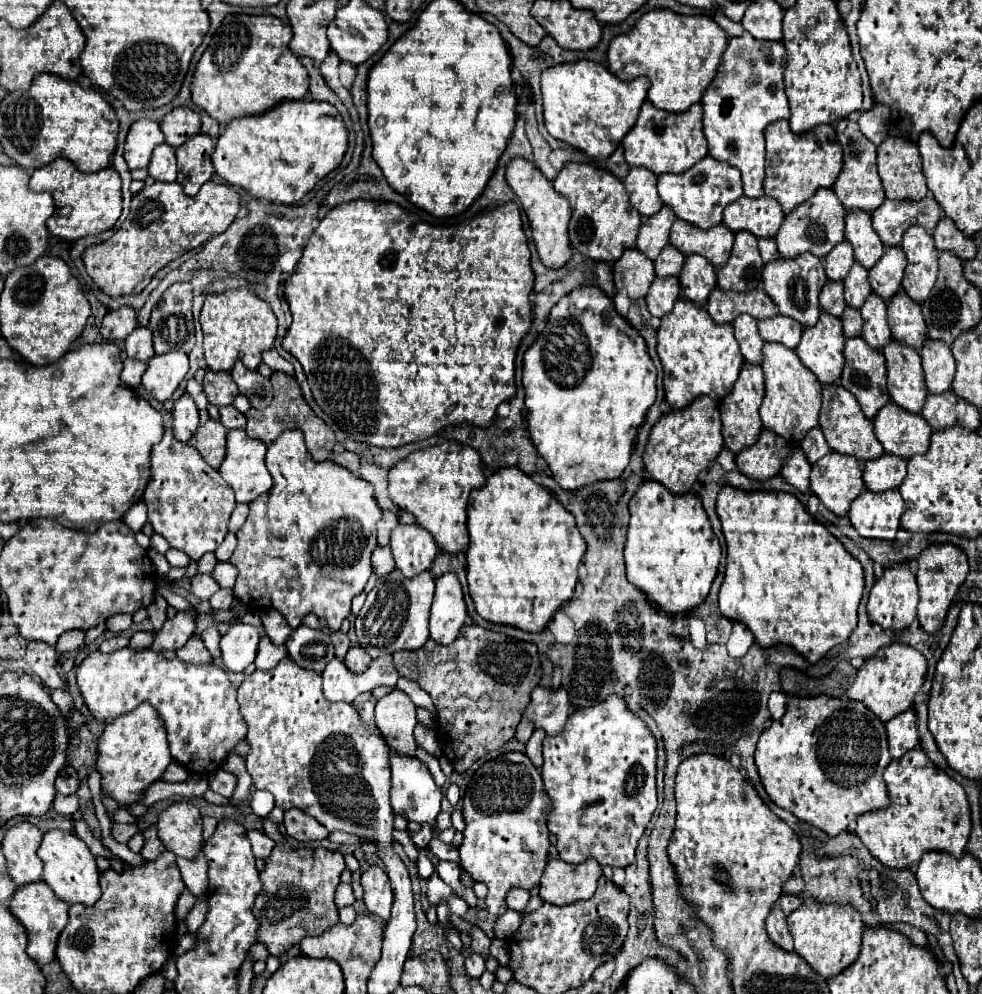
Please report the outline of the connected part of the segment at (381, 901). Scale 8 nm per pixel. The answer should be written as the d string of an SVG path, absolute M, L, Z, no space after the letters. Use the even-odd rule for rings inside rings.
M371 866L369 870L363 870L361 886L365 890L363 900L365 900L367 910L371 914L377 914L383 922L389 922L391 906L393 906L393 892L391 892L385 870L381 870L379 866Z

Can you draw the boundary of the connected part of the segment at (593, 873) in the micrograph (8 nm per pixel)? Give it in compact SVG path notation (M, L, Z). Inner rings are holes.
M595 858L581 864L567 864L563 860L549 860L541 878L541 900L563 906L575 900L589 900L595 894L603 868Z

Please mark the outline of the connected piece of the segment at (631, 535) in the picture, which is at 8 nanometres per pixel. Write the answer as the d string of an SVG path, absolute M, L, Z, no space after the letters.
M645 480L629 502L629 532L625 542L627 580L649 594L669 614L689 612L709 594L717 574L721 546L701 500L687 494L669 494L665 486Z

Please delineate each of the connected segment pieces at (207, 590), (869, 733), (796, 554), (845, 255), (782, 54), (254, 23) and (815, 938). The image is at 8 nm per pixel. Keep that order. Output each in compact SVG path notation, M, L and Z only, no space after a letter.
M197 574L195 578L191 578L191 594L201 600L209 600L217 590L219 584L213 580L211 574Z
M825 694L813 698L793 696L787 702L783 718L773 720L771 726L761 732L755 750L755 764L769 798L799 820L827 832L829 836L837 836L859 814L889 806L889 794L883 780L883 768L889 762L891 754L885 724L863 702L847 696L829 698Z
M725 484L717 496L717 514L727 542L727 570L719 590L719 610L725 618L743 622L761 646L789 644L813 664L835 644L849 638L857 626L859 600L865 588L863 568L793 494L771 490L747 492Z
M847 240L839 242L829 256L825 256L825 272L829 276L829 280L843 280L845 274L849 272L849 268L853 266L855 258L853 258L853 246L849 246Z
M749 32L729 38L729 46L723 54L723 62L717 70L717 76L705 90L701 98L703 106L703 134L709 144L709 154L717 160L729 162L731 166L741 170L743 176L743 194L749 198L759 198L763 194L763 178L765 178L765 138L763 130L767 124L789 118L789 102L783 86L783 72L787 66L787 50L783 42L765 42L753 38Z
M229 14L213 34L191 78L191 100L219 124L259 114L281 100L301 100L309 92L309 76L289 50L291 26L275 16Z
M835 902L801 904L795 912L787 916L787 924L795 940L795 952L801 958L805 958L805 962L823 978L833 978L855 962L861 946L861 936L865 930L861 914L857 914L855 906Z

